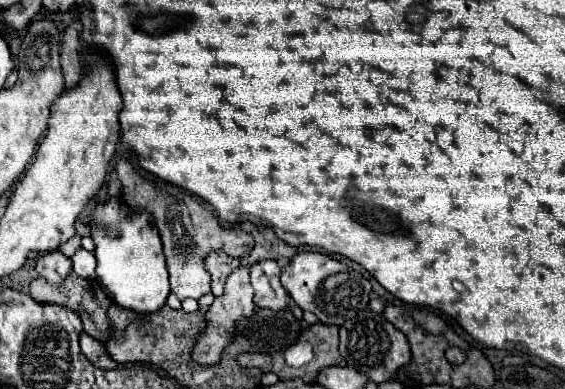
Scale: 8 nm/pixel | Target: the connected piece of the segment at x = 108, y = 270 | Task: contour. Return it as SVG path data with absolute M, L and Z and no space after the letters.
M110 198L106 204L98 206L94 212L92 238L96 242L94 256L98 260L96 276L104 286L106 294L114 304L128 308L136 314L158 312L170 294L166 258L162 254L160 234L148 212L134 214L126 210L116 198Z

